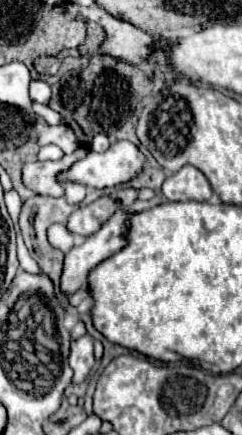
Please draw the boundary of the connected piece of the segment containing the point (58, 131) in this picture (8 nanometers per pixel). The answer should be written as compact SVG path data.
M39 119L35 123L35 131L37 131L37 143L39 145L47 145L47 143L55 143L63 149L63 153L73 153L79 143L77 143L77 137L75 133L67 127L67 125L59 125L59 127L47 127L43 125Z

